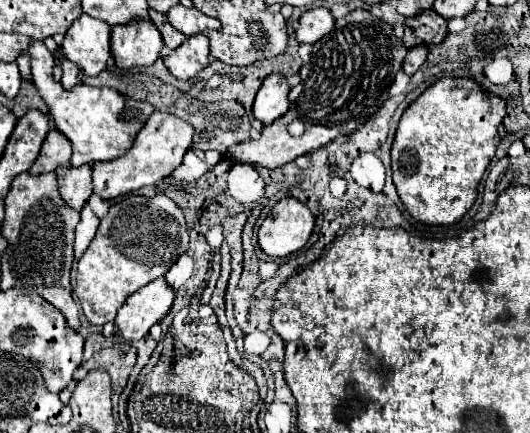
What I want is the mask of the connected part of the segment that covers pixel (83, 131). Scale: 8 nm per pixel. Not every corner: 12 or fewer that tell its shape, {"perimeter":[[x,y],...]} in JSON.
{"perimeter":[[30,42],[32,80],[72,166],[114,160],[154,114],[114,88],[64,90]]}

